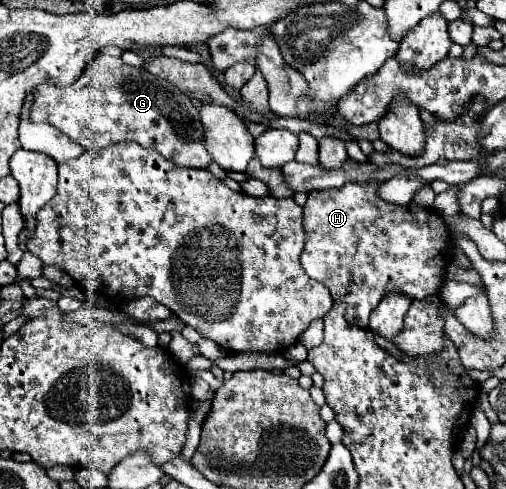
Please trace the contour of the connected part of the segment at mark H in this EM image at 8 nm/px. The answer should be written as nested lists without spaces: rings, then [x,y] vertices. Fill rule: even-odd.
[[[348,183],[348,185],[340,187],[340,189],[310,191],[310,193],[308,193],[308,201],[306,201],[306,205],[304,205],[304,223],[306,223],[304,229],[306,229],[306,233],[308,233],[308,239],[306,239],[302,257],[300,257],[302,269],[306,271],[308,277],[312,277],[312,279],[324,283],[324,285],[330,289],[330,293],[332,293],[334,299],[340,297],[342,301],[346,301],[346,305],[348,305],[348,309],[346,309],[348,321],[360,325],[362,329],[368,329],[368,317],[370,317],[370,313],[372,313],[372,311],[376,309],[376,305],[378,305],[388,293],[392,293],[392,291],[404,293],[404,295],[408,295],[408,297],[412,297],[412,299],[424,299],[424,297],[428,297],[428,295],[434,295],[434,293],[440,289],[442,279],[444,279],[444,271],[446,271],[446,267],[448,267],[448,263],[450,263],[450,235],[448,235],[448,231],[444,229],[442,217],[440,217],[434,209],[424,209],[424,207],[420,207],[420,205],[416,205],[416,203],[408,203],[408,205],[404,205],[404,207],[400,207],[400,205],[388,205],[386,201],[380,201],[380,199],[376,197],[376,187],[378,187],[378,185],[356,185],[356,183]]]

